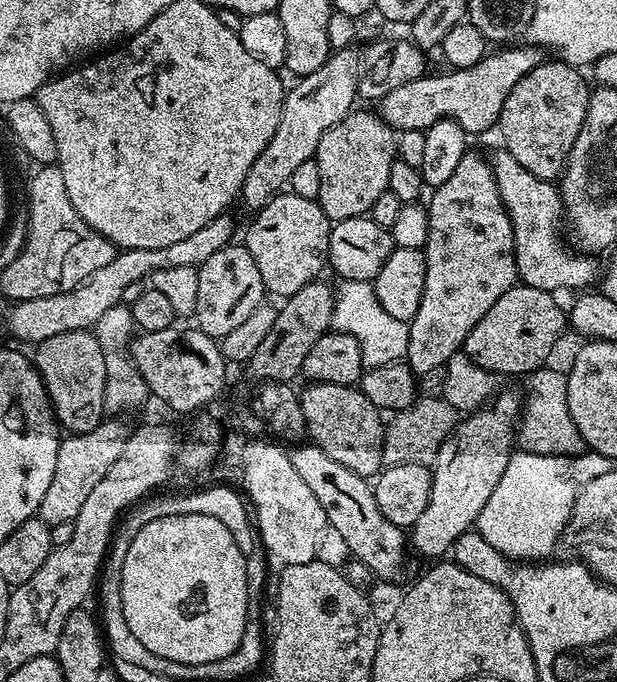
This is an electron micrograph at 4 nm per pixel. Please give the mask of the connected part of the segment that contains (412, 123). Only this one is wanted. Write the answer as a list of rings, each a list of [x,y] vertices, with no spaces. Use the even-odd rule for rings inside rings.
[[[508,46],[489,51],[488,55],[469,68],[444,70],[441,76],[425,74],[390,90],[390,94],[378,101],[378,115],[397,133],[418,130],[425,133],[440,120],[453,120],[467,134],[488,132],[497,127],[506,98],[534,66],[542,62],[542,52],[536,46]]]

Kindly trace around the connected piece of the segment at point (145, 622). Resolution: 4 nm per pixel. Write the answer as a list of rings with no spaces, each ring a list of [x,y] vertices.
[[[174,514],[146,522],[134,534],[134,542],[126,550],[126,562],[122,562],[122,614],[126,614],[126,626],[150,654],[170,662],[218,662],[218,658],[234,654],[242,642],[242,630],[246,630],[250,575],[247,563],[240,541],[210,514]]]

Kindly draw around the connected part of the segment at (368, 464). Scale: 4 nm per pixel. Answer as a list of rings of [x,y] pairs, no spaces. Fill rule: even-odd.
[[[333,384],[307,385],[308,389],[300,392],[302,414],[306,414],[308,436],[311,443],[316,444],[334,462],[342,462],[346,470],[354,470],[354,474],[372,478],[385,467],[384,462],[384,430],[386,420],[381,409],[376,408],[360,392],[356,386],[334,386]]]

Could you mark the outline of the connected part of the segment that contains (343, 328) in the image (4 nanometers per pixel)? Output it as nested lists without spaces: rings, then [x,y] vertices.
[[[341,279],[335,285],[335,300],[331,327],[342,334],[350,334],[350,338],[358,338],[358,346],[362,346],[362,362],[365,369],[377,368],[383,364],[395,364],[403,361],[408,355],[408,324],[405,321],[386,314],[382,302],[378,302],[375,287],[369,281],[348,281]]]

